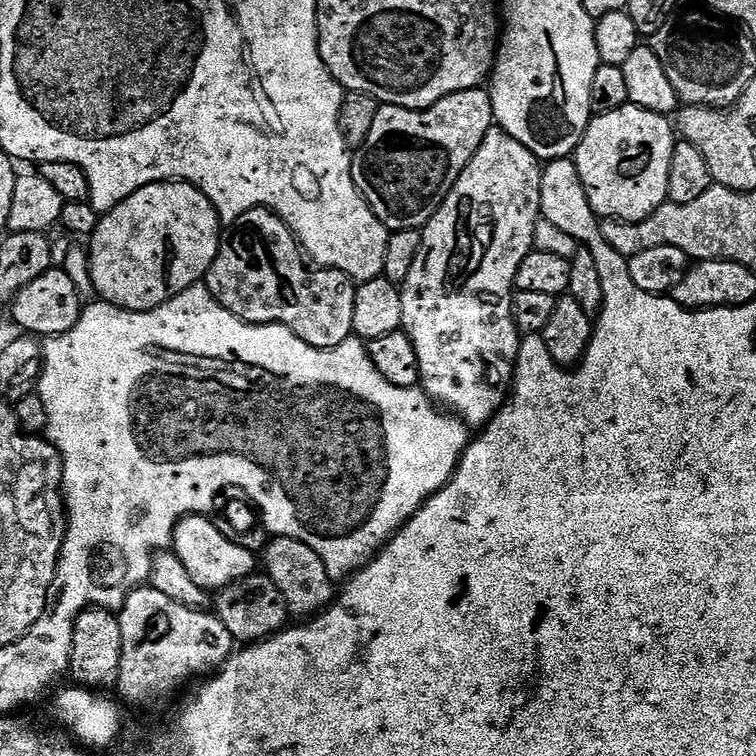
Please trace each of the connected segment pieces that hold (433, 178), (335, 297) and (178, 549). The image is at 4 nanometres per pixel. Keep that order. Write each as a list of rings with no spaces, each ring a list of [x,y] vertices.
[[[483,87],[462,90],[458,94],[450,94],[446,98],[439,100],[434,106],[420,110],[410,110],[409,108],[394,106],[393,104],[383,105],[378,110],[378,115],[374,118],[374,127],[370,129],[370,134],[366,134],[366,142],[361,148],[355,149],[352,156],[352,177],[358,186],[358,190],[364,195],[364,201],[371,206],[376,217],[388,228],[389,233],[401,232],[407,228],[423,229],[424,225],[428,223],[429,218],[442,206],[442,202],[450,194],[454,182],[458,182],[462,170],[466,170],[470,158],[474,158],[478,146],[482,146],[482,138],[486,138],[486,134],[492,127],[494,127],[492,97]]]
[[[269,208],[250,210],[227,225],[218,254],[208,271],[206,286],[222,307],[245,324],[281,324],[302,338],[302,342],[315,348],[333,348],[353,335],[357,285],[346,274],[333,268],[317,267],[313,270],[309,267],[296,237]]]
[[[204,514],[183,516],[176,523],[170,548],[190,574],[191,580],[205,592],[215,594],[221,588],[253,575],[258,568],[258,556],[257,553],[246,550],[246,546],[238,546],[238,542],[228,537],[219,523],[216,525],[208,519],[212,518]]]

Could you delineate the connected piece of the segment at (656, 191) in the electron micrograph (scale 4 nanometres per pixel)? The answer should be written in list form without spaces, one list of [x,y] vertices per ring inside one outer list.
[[[631,102],[618,110],[593,115],[575,150],[574,159],[578,178],[582,178],[582,186],[586,186],[586,198],[590,198],[590,206],[597,217],[634,222],[646,219],[654,214],[654,210],[661,208],[668,199],[670,154],[676,141],[674,124],[668,116],[640,108]]]

